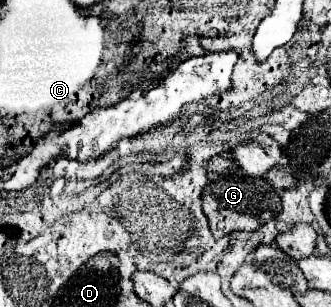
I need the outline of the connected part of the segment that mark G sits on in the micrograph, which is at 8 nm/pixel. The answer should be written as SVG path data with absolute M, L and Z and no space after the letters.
M235 170L229 174L211 174L209 180L211 182L203 192L203 210L215 238L223 238L235 230L259 230L267 220L277 218L277 212L281 210L281 198L265 178L253 178Z

